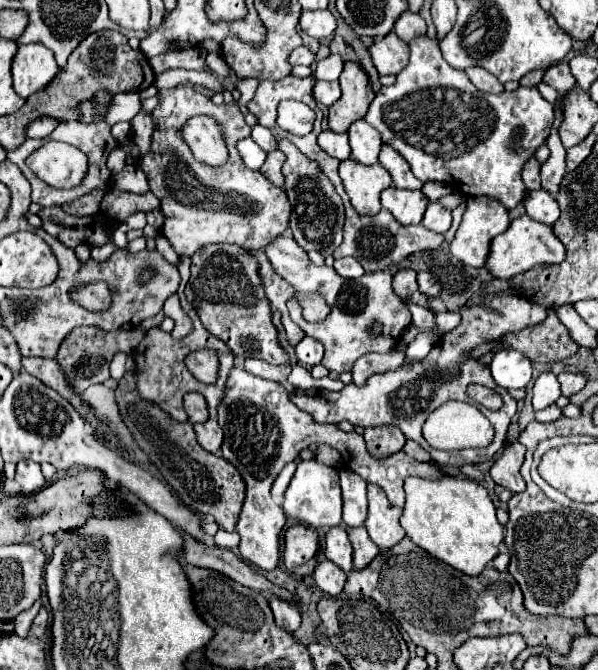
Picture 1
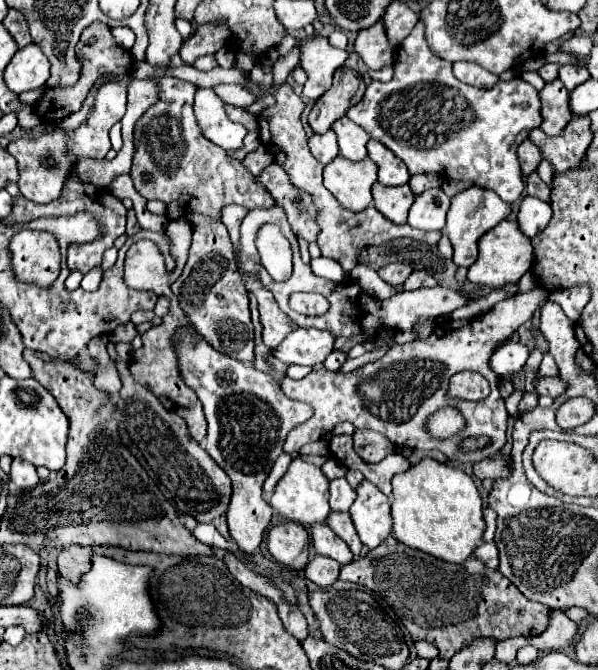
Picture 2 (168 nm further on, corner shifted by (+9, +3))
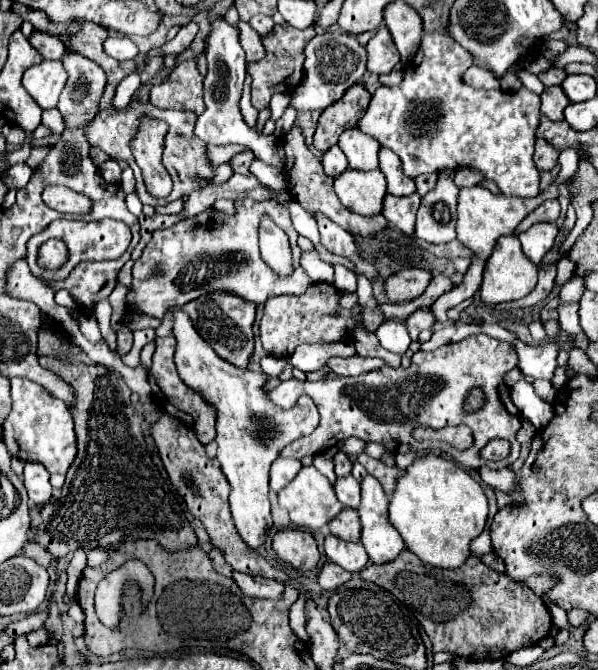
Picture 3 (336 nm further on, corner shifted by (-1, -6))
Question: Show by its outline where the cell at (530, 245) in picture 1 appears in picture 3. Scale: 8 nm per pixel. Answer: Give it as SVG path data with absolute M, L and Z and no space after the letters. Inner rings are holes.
M514 234L504 236L496 242L496 246L492 250L492 256L486 262L484 280L482 280L482 286L480 286L480 298L488 306L520 300L520 298L524 298L526 294L530 294L534 290L536 278L538 278L538 266L530 264L530 260L526 260L524 252L520 250L518 236L514 236Z

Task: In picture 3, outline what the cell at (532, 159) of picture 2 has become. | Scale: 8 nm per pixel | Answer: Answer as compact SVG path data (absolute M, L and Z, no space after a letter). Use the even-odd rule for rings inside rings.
M538 138L536 140L536 152L534 152L534 162L538 170L552 170L558 162L560 150L556 146L552 146L550 142Z

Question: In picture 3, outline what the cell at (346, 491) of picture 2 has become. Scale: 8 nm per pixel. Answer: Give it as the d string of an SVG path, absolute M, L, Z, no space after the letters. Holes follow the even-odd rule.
M344 476L334 482L338 500L348 508L358 508L360 504L360 482L354 476Z

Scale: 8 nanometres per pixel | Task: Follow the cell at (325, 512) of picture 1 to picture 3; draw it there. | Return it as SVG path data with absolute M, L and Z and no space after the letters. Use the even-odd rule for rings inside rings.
M304 466L292 482L288 482L280 492L278 492L278 502L290 512L292 524L306 528L306 530L318 530L324 524L328 524L344 506L338 504L338 498L334 496L334 488L328 482L326 476L322 476L314 466Z

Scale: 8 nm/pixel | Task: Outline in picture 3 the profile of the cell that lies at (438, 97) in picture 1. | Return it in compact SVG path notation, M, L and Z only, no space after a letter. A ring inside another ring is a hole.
M438 32L434 34L424 34L422 36L422 44L418 48L418 54L412 58L412 62L406 66L406 72L404 72L404 80L398 84L398 86L380 86L372 100L370 100L370 106L366 110L366 114L360 118L358 122L358 128L370 136L374 136L382 146L394 150L400 160L402 160L402 170L408 178L416 178L418 174L428 174L428 172L442 172L442 168L452 168L452 170L458 170L458 168L478 168L488 180L494 180L498 184L498 188L502 190L504 196L522 196L522 198L530 198L530 196L538 196L540 194L540 172L532 160L532 154L534 154L534 142L536 142L536 128L538 128L538 120L540 120L540 96L526 90L526 88L520 88L518 92L502 92L502 90L476 90L476 88L470 88L468 84L464 84L462 80L462 74L466 72L466 68L470 68L474 62L474 58L462 48L458 46L450 36L442 36Z

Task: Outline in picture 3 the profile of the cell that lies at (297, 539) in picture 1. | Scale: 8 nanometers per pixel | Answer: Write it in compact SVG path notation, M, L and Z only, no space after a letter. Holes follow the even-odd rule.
M298 528L278 530L272 538L272 548L282 562L290 564L300 572L310 572L312 568L316 568L320 560L316 540L306 530L298 530Z

